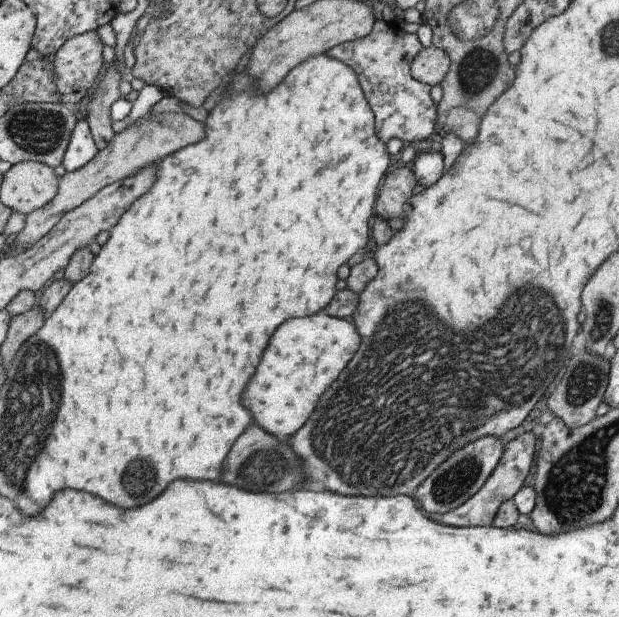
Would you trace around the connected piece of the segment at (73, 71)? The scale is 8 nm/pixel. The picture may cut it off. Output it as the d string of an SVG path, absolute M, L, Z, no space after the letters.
M92 30L83 34L68 38L55 52L51 62L51 73L59 101L64 105L68 103L78 104L79 101L90 95L90 89L94 87L94 81L98 77L98 71L102 67L102 42L96 31Z

